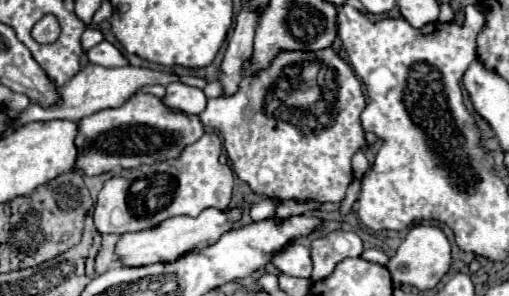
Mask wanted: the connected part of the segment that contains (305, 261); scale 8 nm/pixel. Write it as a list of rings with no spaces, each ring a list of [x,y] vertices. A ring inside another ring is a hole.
[[[290,244],[278,254],[274,254],[272,264],[288,274],[288,276],[300,276],[300,278],[310,278],[312,274],[312,258],[310,258],[310,248],[302,244]]]

